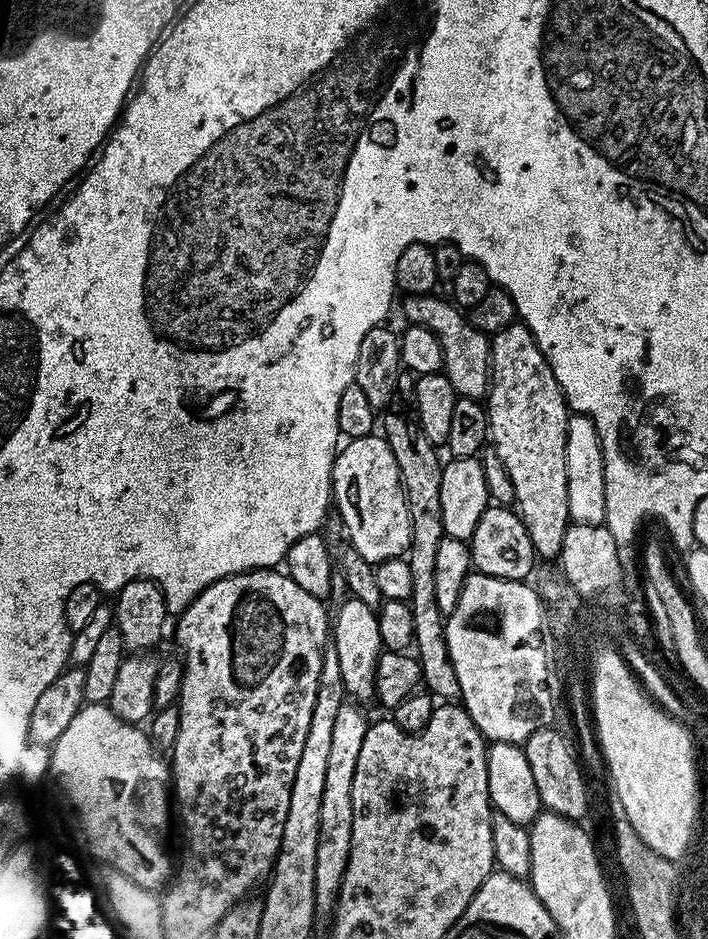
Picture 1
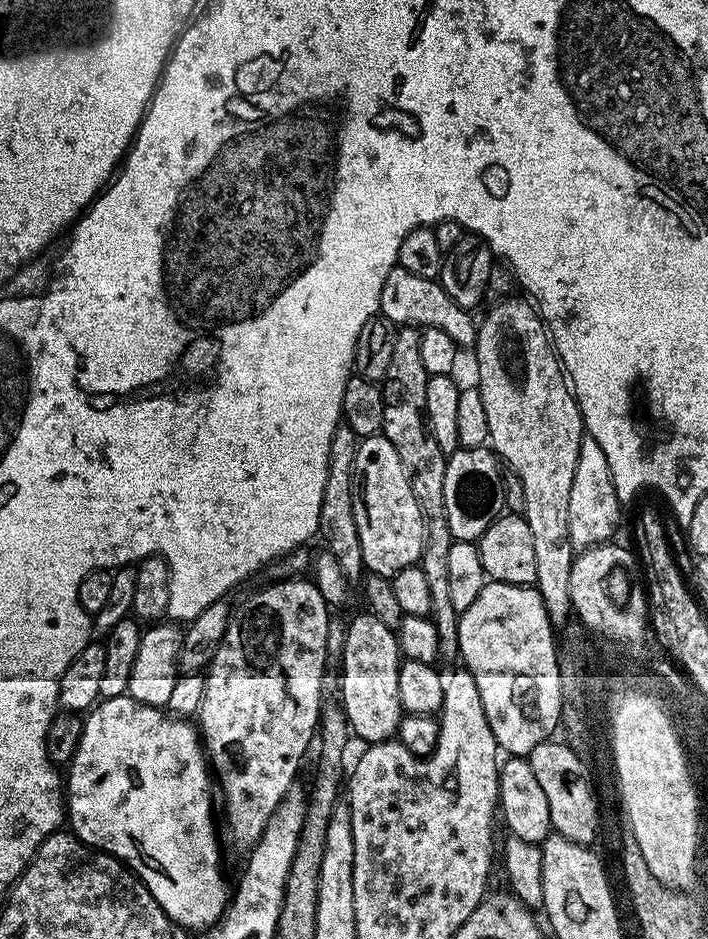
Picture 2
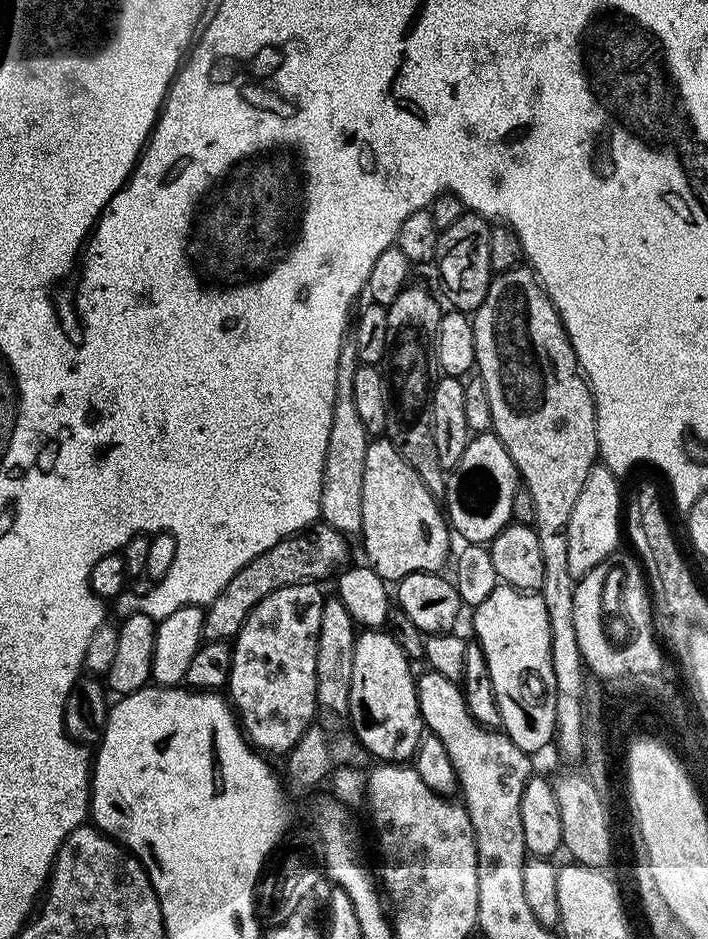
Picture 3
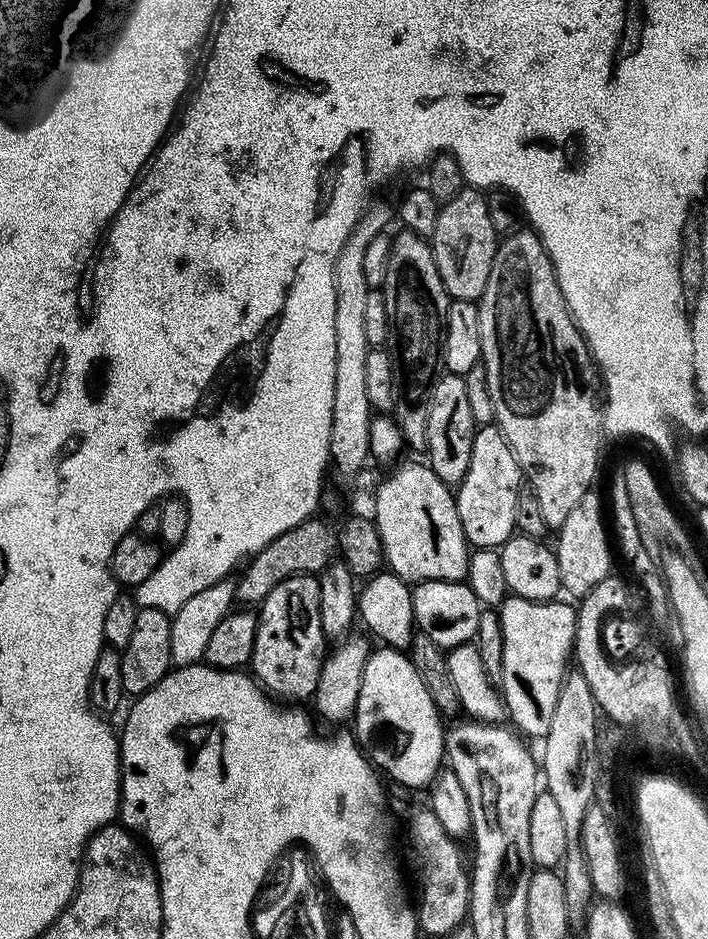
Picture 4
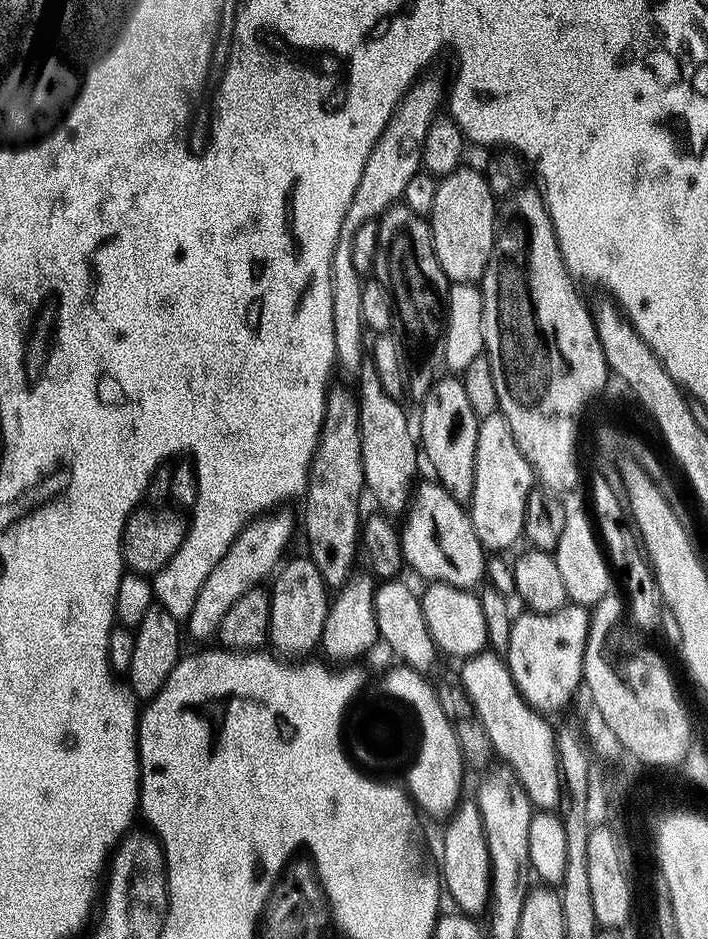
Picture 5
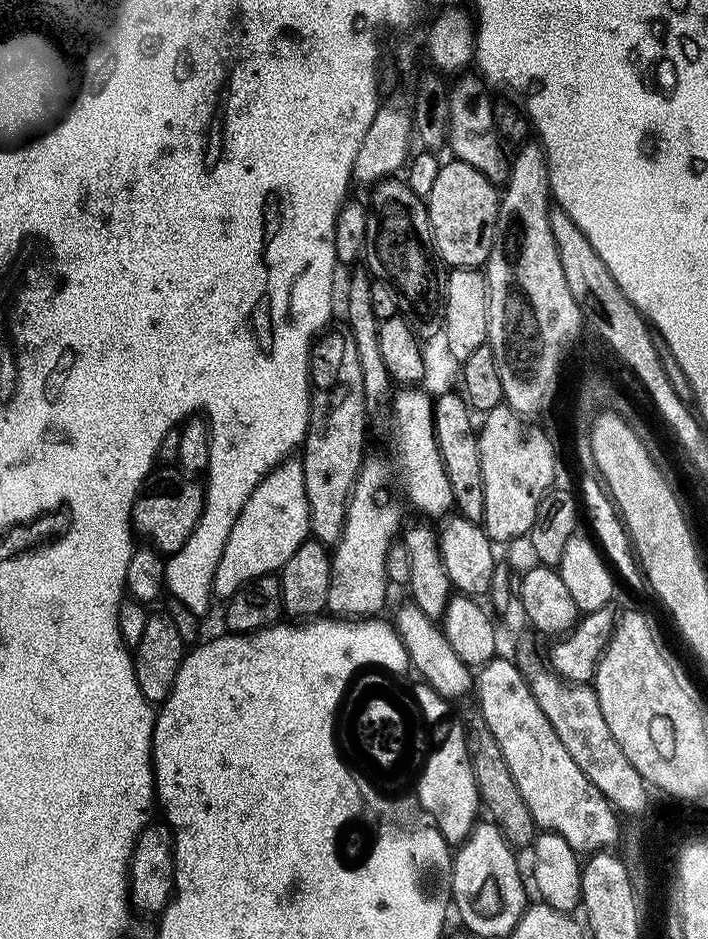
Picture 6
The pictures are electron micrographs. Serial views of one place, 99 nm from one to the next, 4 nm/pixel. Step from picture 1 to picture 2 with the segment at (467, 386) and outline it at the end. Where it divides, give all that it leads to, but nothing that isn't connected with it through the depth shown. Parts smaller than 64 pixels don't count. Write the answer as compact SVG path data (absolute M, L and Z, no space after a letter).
M394 267L386 274L386 282L382 282L379 315L397 326L419 326L421 329L437 328L446 330L450 338L461 349L471 349L476 343L477 321L472 321L473 313L467 308L458 306L450 294L440 285L439 279L427 280L418 278L418 274L410 274L410 270Z

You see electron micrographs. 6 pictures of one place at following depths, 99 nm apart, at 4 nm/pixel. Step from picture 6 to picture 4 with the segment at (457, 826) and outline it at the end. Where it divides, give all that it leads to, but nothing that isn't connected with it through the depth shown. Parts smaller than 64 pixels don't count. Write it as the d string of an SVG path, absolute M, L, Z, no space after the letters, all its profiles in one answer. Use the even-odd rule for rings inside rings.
M380 646L369 655L366 666L362 670L362 686L358 690L356 703L356 733L357 743L365 743L372 749L372 756L388 770L383 774L389 781L397 780L404 788L427 789L437 772L446 760L444 738L446 724L443 724L442 713L434 706L434 698L430 698L430 690L426 690L426 682L418 678L418 670L414 670L411 659L403 651ZM381 738L376 744L376 739Z

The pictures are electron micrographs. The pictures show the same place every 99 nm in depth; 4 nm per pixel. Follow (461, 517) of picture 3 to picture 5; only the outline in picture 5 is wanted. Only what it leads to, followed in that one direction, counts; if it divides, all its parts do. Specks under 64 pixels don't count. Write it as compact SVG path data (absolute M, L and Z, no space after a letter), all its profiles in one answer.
M499 412L483 417L478 430L476 473L470 515L474 534L478 534L478 542L489 553L504 554L507 553L507 548L521 543L524 535L524 511L533 487L532 464L526 462L522 450L518 450L518 442L514 442L514 434L506 418Z

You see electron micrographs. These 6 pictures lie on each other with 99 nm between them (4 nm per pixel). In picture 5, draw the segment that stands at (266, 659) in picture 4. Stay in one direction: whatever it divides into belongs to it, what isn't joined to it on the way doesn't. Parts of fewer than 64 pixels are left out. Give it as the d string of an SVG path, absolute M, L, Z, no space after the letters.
M301 554L297 560L290 560L275 573L270 584L272 601L268 638L271 647L274 646L278 651L285 652L285 654L280 653L285 657L304 658L311 653L308 652L311 648L315 649L319 645L322 638L330 603L330 590L322 582L318 566L314 566L314 562L307 555Z

